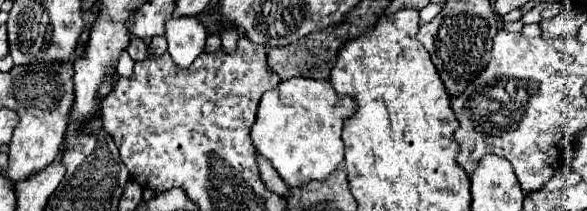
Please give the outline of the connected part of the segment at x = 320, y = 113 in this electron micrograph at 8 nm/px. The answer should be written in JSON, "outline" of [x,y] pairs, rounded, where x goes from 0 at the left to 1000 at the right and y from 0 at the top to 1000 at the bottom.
{"outline":[[[489,374],[448,441],[438,564],[428,602],[434,706],[455,744],[465,801],[492,886],[513,886],[533,848],[550,848],[584,763],[584,564],[605,536],[595,460],[578,460],[560,384]]]}

